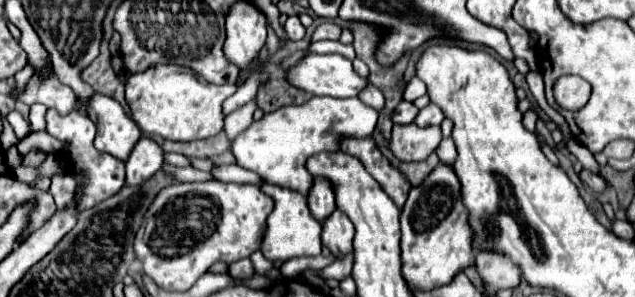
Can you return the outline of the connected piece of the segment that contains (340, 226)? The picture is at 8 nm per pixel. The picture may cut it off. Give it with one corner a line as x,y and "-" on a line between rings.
336,208
324,222
322,222
322,244
330,248
334,256
342,256
352,252
352,238
354,238
354,226
346,218
346,214
340,214

